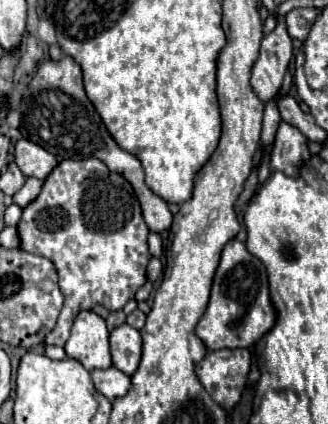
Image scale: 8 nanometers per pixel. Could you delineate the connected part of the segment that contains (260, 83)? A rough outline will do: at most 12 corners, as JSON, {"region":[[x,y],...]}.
{"region":[[285,17],[261,41],[251,87],[263,103],[279,93],[293,41]]}

